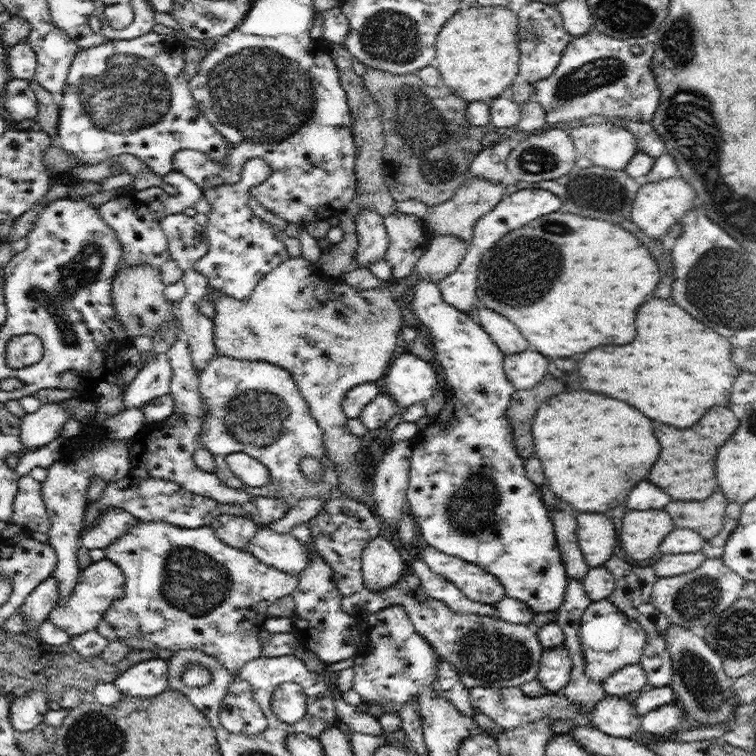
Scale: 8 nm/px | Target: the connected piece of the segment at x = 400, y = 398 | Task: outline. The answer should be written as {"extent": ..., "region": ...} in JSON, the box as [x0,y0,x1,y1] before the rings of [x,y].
{"extent":[384,349,437,430],"region":[[[400,349],[392,360],[389,368],[385,372],[384,392],[392,395],[399,405],[399,412],[384,426],[385,429],[393,430],[393,428],[401,422],[401,412],[406,408],[410,408],[418,403],[425,404],[431,398],[437,388],[437,376],[434,371],[433,364],[429,363],[408,351]]]}

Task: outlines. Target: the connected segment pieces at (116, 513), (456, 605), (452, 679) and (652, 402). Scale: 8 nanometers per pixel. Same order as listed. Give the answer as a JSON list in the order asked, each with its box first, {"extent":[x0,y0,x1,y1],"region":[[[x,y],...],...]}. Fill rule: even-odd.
[{"extent":[80,507,136,548],"region":[[[108,507],[100,513],[98,523],[92,529],[86,529],[80,537],[80,547],[106,548],[116,541],[128,528],[136,525],[136,519],[130,512],[122,508]]]},{"extent":[409,555,499,618],"region":[[[414,555],[409,561],[409,571],[420,578],[422,588],[428,596],[432,596],[440,602],[444,602],[452,612],[456,614],[474,614],[499,618],[496,614],[495,605],[476,602],[466,595],[446,578],[432,572],[430,567],[419,556]]]},{"extent":[432,660,474,717],"region":[[[447,660],[438,663],[438,674],[432,684],[436,696],[452,702],[464,715],[474,717],[474,708],[470,703],[469,688],[460,680],[456,669]]]},{"extent":[580,298,741,428],"region":[[[672,298],[644,302],[636,318],[638,334],[626,346],[590,350],[580,368],[584,388],[624,400],[650,420],[686,428],[694,426],[712,406],[732,406],[730,392],[741,369],[732,362],[732,344],[692,318]]]}]

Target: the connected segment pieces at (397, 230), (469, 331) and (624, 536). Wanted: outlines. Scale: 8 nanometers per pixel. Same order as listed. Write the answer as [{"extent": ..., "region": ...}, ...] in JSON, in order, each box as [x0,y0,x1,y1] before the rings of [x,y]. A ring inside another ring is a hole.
[{"extent":[383,212,429,281],"region":[[[402,212],[388,214],[383,217],[383,223],[389,240],[385,259],[393,272],[392,281],[404,280],[412,274],[429,243],[423,240],[418,222]]]},{"extent":[407,277,569,614],"region":[[[418,277],[408,303],[419,322],[428,328],[435,357],[446,375],[444,408],[434,423],[414,438],[407,489],[409,514],[427,546],[481,566],[499,579],[508,597],[524,601],[534,609],[534,614],[556,614],[564,601],[569,578],[548,508],[542,502],[538,486],[526,478],[524,462],[514,445],[514,433],[506,412],[515,389],[503,368],[505,355],[467,312],[442,300],[440,286],[434,281]]]},{"extent":[620,510,674,561],"region":[[[634,510],[624,514],[620,542],[630,558],[641,561],[659,552],[660,544],[674,530],[672,517],[664,510]]]}]

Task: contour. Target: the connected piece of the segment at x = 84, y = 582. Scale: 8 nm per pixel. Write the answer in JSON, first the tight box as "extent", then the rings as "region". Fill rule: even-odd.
{"extent":[49,558,126,637],"region":[[[108,558],[94,561],[88,567],[82,569],[76,592],[72,589],[70,595],[59,597],[57,605],[50,611],[49,620],[54,627],[65,630],[71,637],[81,635],[90,629],[97,629],[98,622],[106,614],[106,609],[112,605],[114,599],[120,599],[124,595],[124,581],[126,576],[122,574],[120,566]]]}

